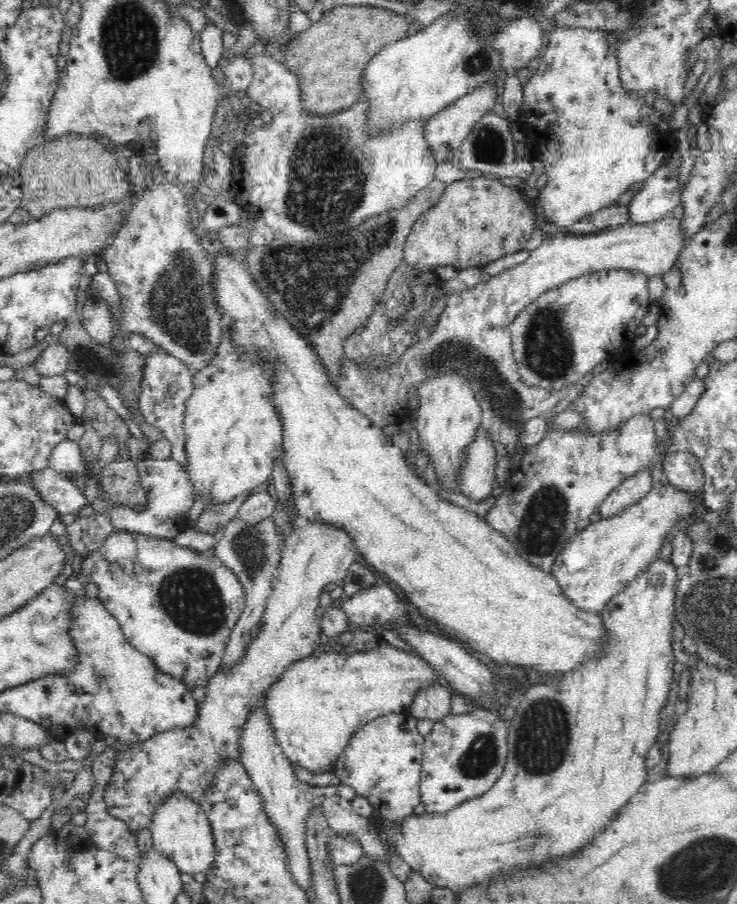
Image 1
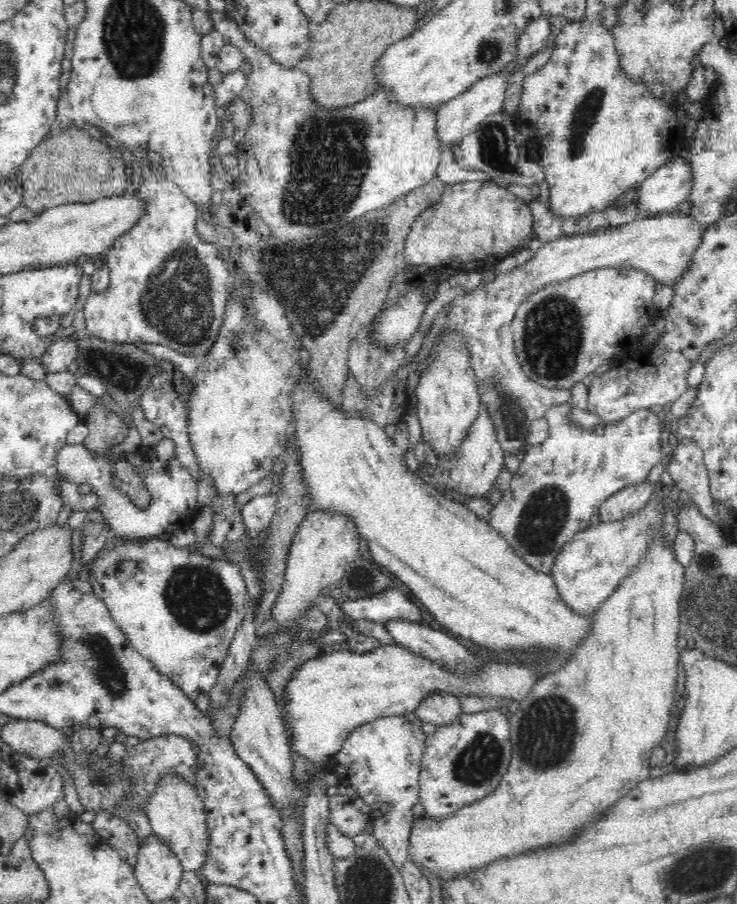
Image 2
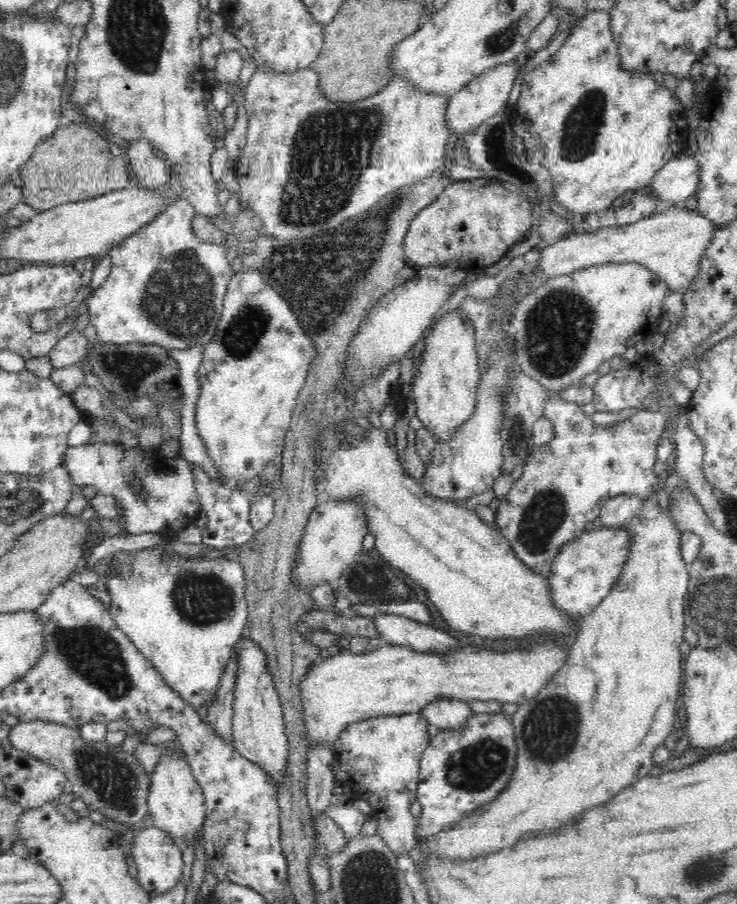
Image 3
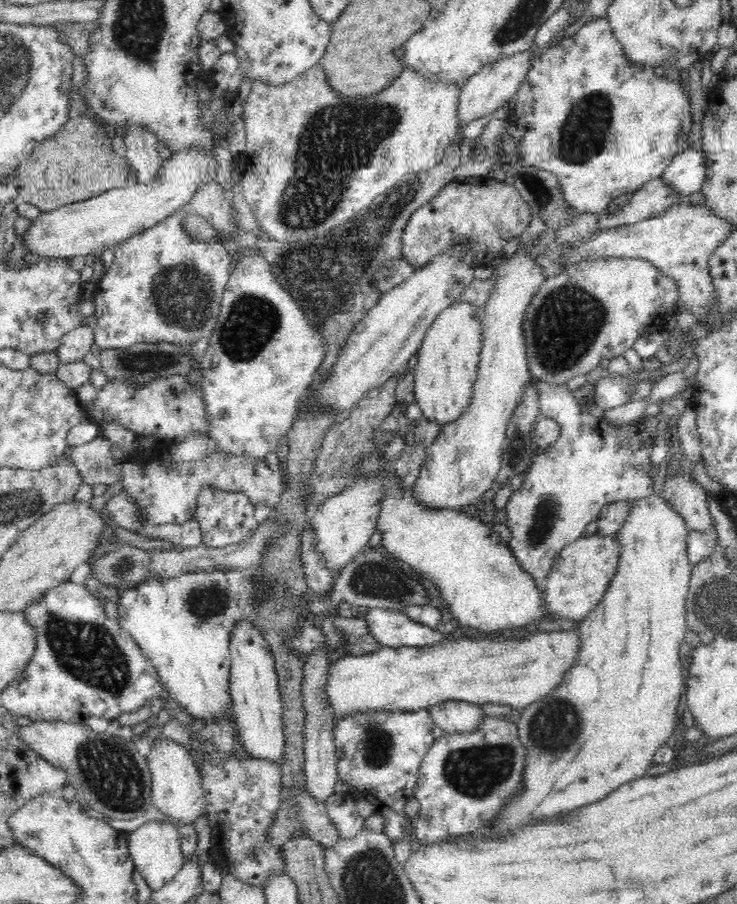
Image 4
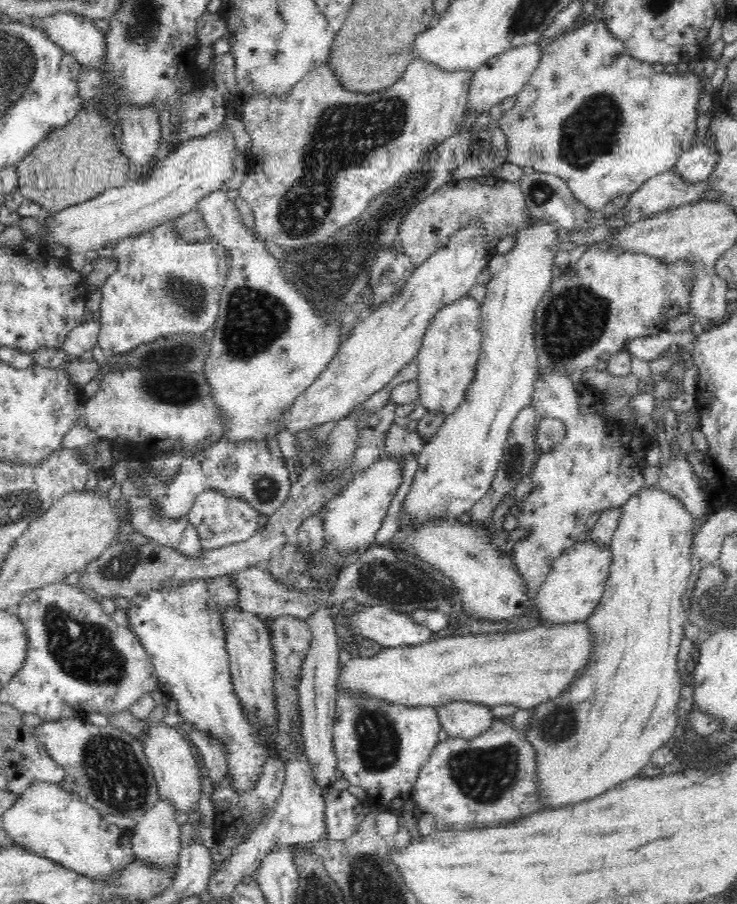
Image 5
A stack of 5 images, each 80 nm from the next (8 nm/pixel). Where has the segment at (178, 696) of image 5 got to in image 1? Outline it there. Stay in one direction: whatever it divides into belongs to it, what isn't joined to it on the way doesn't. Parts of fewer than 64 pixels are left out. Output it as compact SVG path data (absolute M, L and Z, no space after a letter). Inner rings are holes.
M113 531L100 550L92 552L88 558L78 558L75 567L76 570L82 570L84 575L90 578L92 582L98 584L98 598L109 611L109 614L120 624L125 638L130 642L130 645L134 646L134 649L138 650L140 655L150 658L150 661L154 662L160 672L179 680L189 690L208 686L210 678L214 678L216 672L220 672L233 628L237 626L242 617L246 605L246 596L241 579L234 573L234 570L224 564L222 559L216 557L213 551L197 551L193 548L178 546L170 539L158 539L136 533Z

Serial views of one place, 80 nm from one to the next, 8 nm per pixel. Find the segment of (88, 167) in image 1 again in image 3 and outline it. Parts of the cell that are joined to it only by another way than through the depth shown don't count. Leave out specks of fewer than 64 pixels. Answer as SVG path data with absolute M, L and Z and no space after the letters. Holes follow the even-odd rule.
M80 122L63 125L53 136L40 142L19 172L22 177L20 202L40 213L64 203L85 201L111 190L126 188L129 183L128 165L114 144L88 124Z

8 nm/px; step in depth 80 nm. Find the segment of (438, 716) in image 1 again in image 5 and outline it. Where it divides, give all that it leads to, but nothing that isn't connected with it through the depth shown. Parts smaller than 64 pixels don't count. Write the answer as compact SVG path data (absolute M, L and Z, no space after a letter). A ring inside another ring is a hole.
M453 701L437 707L448 735L471 740L486 734L497 720L491 707L466 701Z

